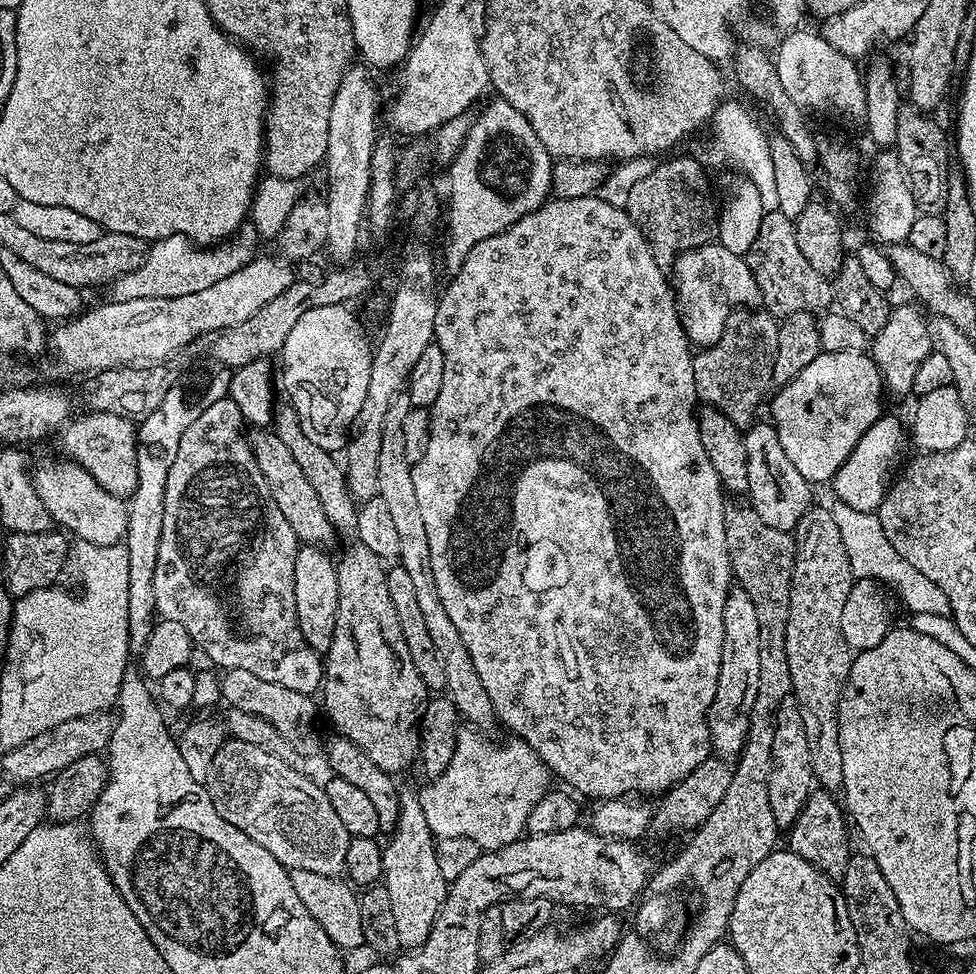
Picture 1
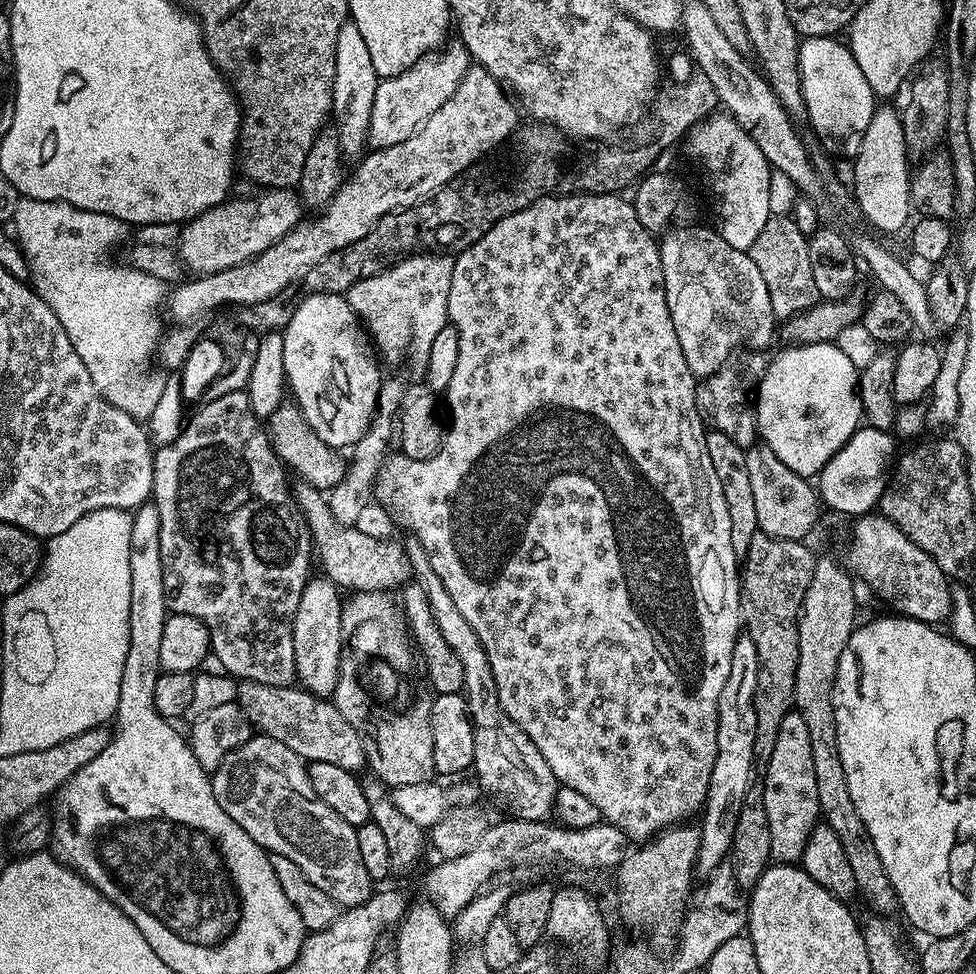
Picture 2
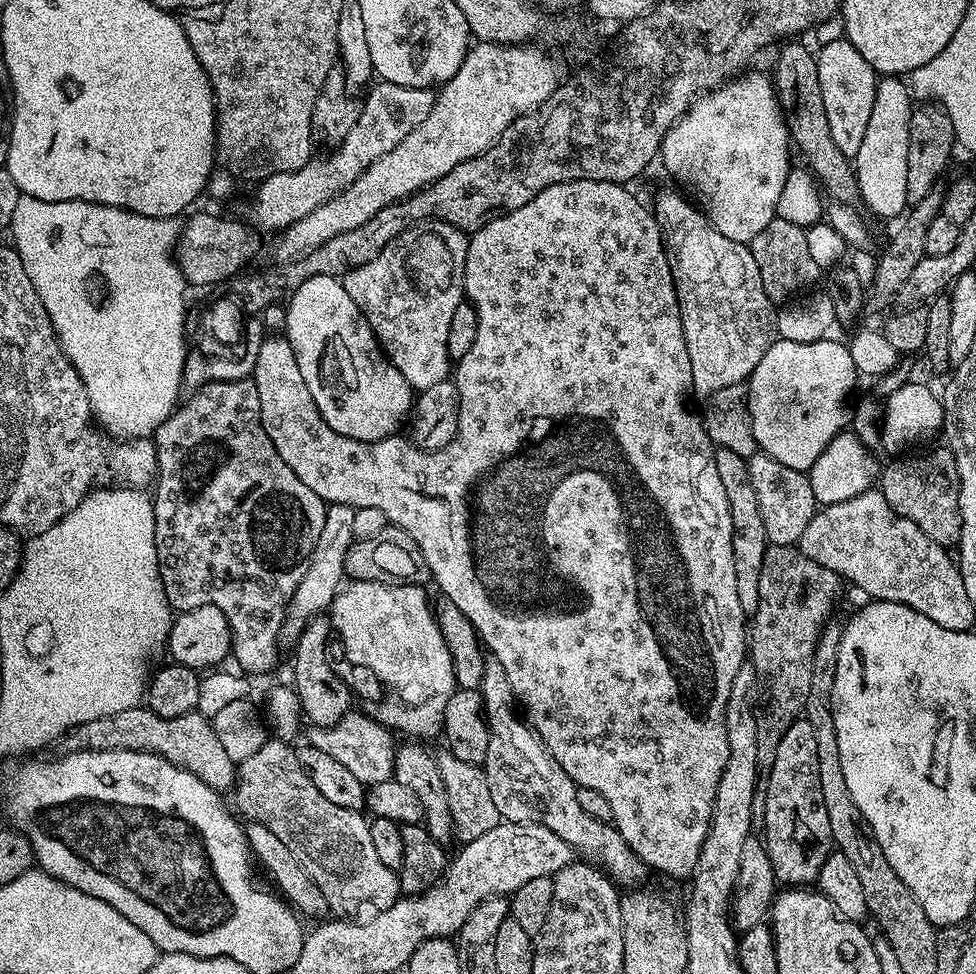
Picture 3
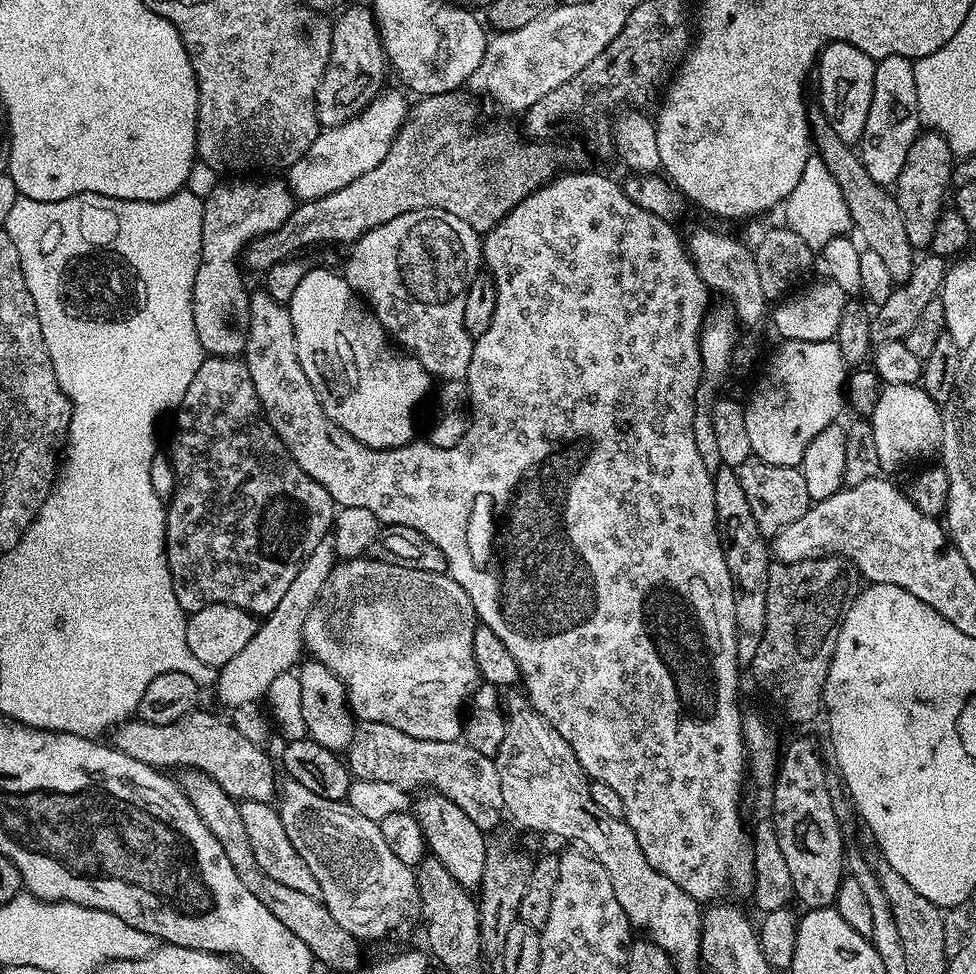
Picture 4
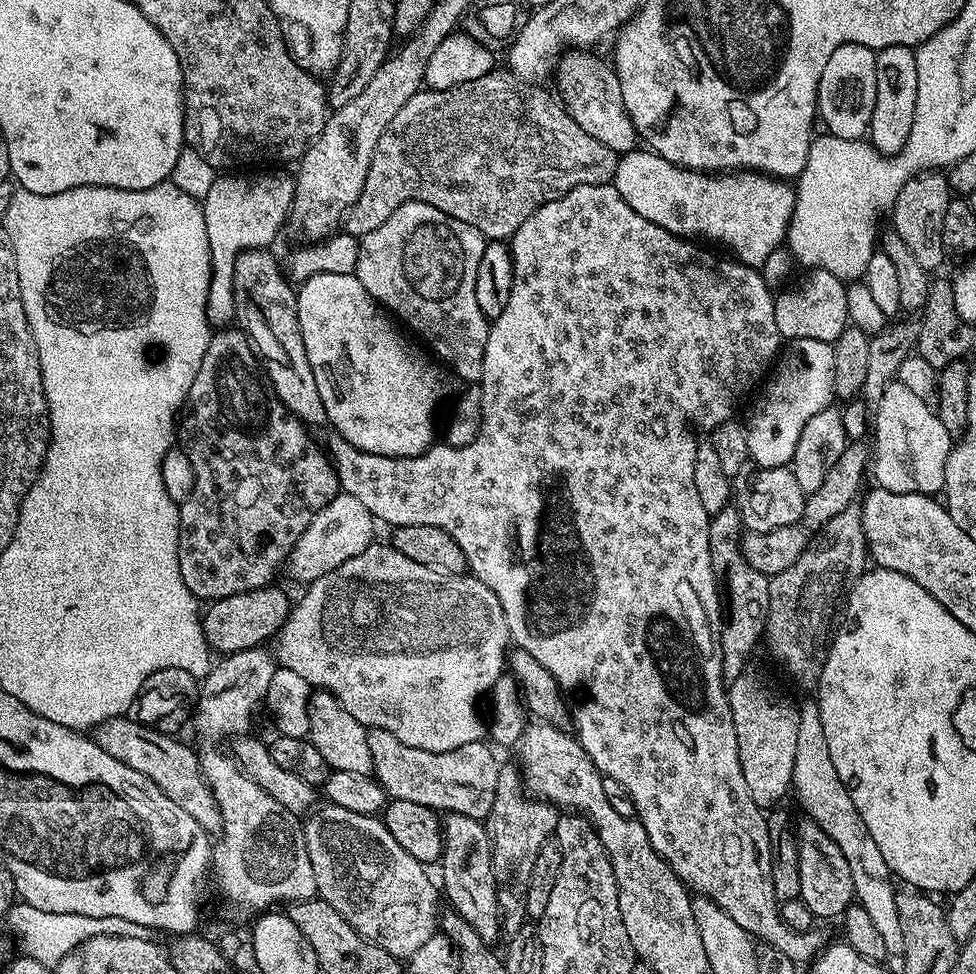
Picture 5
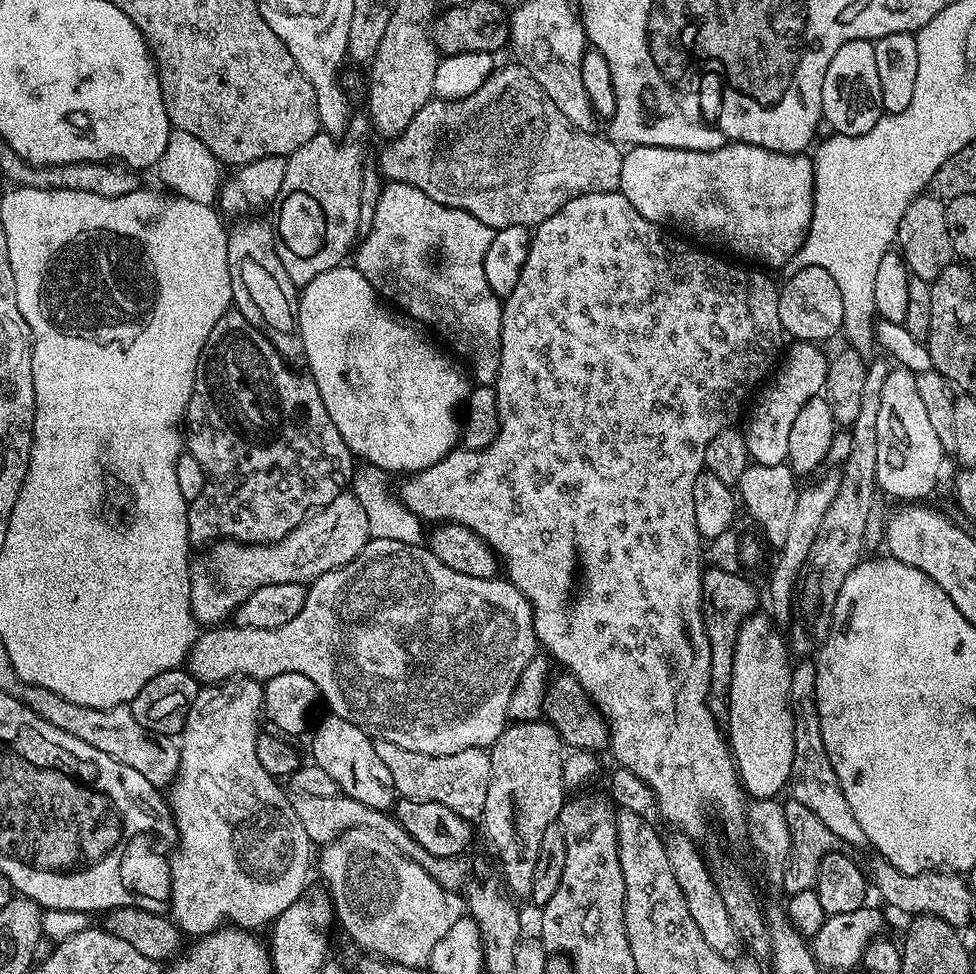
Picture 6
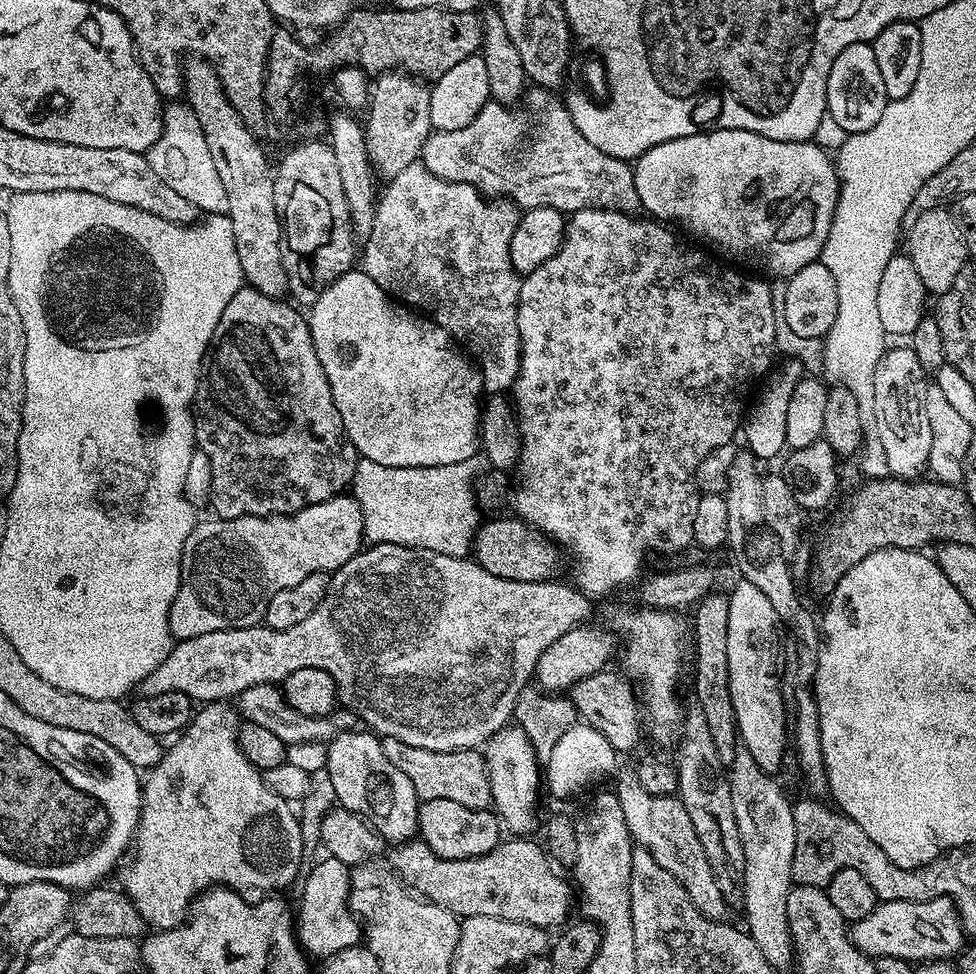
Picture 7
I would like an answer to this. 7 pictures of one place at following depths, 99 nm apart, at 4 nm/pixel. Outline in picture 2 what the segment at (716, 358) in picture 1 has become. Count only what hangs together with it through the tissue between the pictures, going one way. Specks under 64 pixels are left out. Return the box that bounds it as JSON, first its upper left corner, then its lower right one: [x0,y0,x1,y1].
[696,350,769,450]

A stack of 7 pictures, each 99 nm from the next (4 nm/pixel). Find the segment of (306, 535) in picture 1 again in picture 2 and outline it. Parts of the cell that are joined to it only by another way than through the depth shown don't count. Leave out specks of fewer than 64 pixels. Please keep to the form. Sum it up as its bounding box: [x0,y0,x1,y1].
[294,482,413,593]

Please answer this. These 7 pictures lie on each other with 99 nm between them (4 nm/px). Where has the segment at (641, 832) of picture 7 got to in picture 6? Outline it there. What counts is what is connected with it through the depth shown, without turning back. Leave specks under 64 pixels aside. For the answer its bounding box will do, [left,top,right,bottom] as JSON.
[665,832,737,958]

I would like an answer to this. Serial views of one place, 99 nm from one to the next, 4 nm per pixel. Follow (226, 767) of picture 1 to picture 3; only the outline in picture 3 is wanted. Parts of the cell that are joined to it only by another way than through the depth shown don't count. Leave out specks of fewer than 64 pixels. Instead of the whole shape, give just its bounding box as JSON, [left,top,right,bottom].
[235,738,402,910]

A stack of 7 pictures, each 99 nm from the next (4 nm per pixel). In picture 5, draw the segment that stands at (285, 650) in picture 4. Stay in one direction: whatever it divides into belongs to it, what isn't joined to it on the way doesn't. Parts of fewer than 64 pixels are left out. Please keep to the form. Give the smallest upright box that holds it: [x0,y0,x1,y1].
[194,646,278,740]

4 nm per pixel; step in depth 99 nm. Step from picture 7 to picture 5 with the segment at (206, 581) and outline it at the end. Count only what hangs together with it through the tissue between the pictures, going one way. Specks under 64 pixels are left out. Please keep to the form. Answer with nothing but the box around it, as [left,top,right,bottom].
[286,492,374,586]

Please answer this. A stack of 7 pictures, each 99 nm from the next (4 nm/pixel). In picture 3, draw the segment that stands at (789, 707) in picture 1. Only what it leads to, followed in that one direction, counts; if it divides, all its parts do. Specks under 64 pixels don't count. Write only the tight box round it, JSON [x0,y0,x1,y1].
[762,719,833,886]

